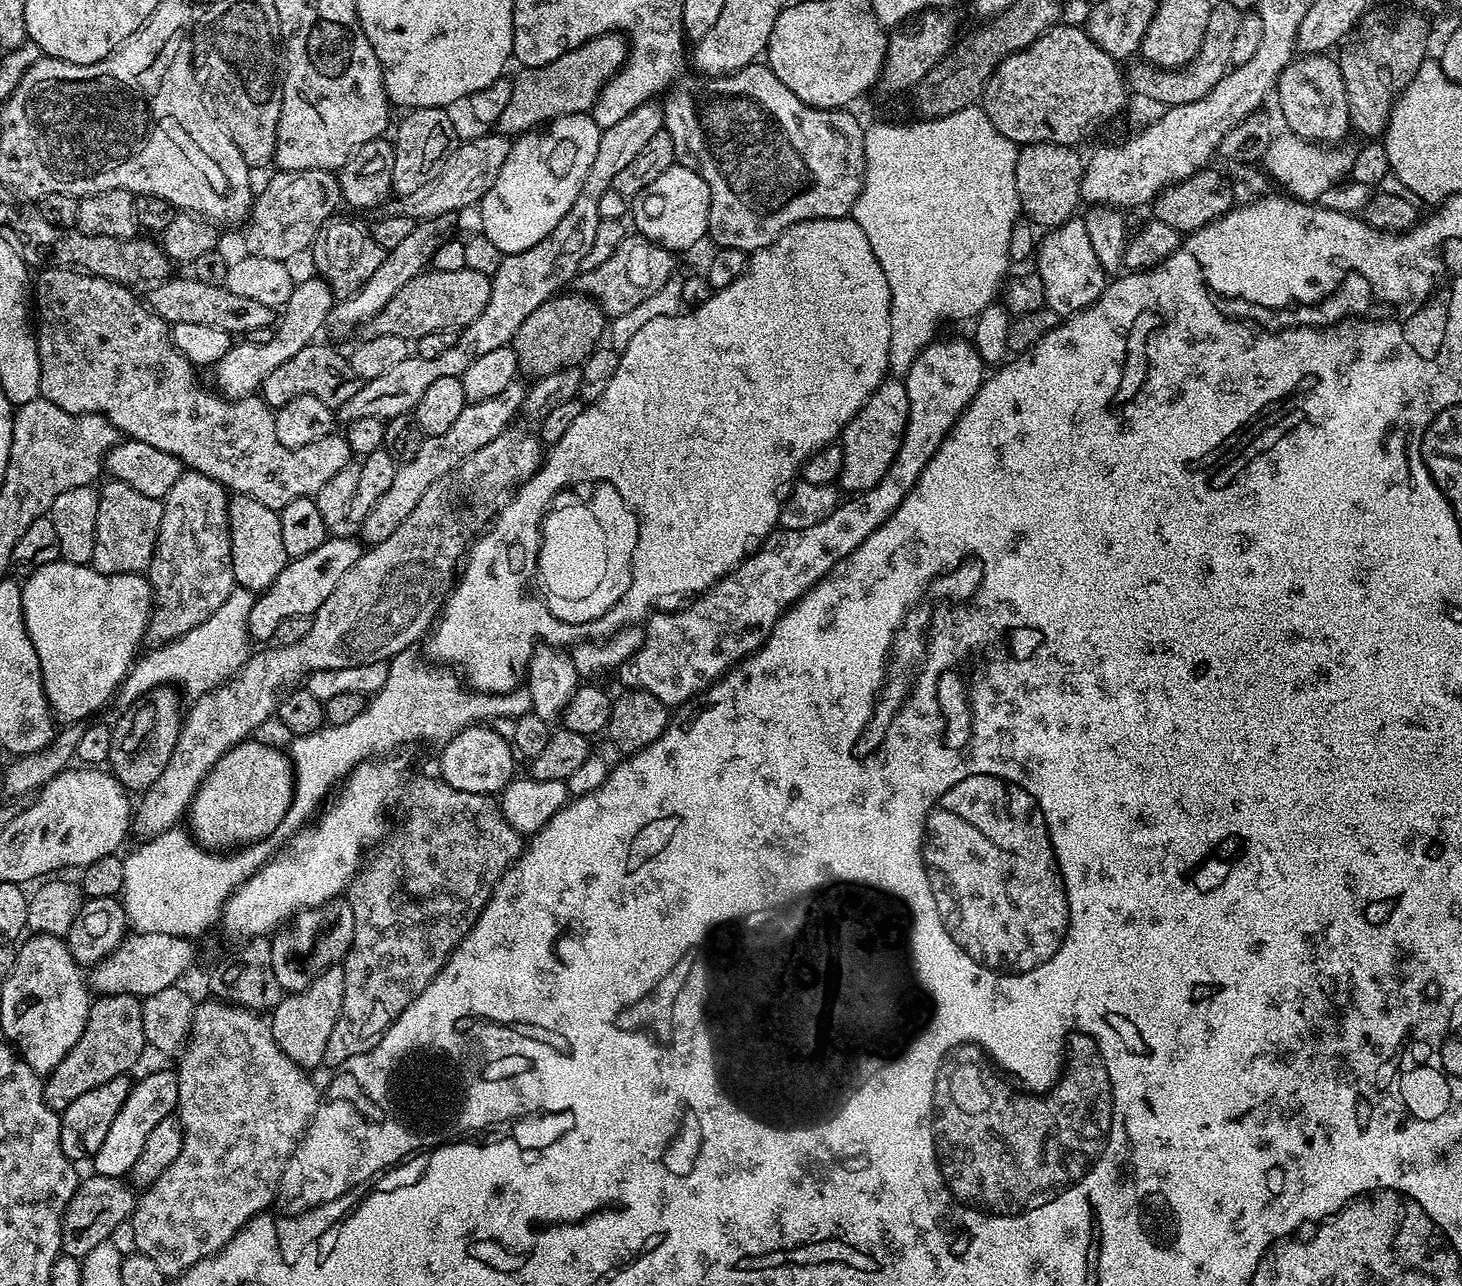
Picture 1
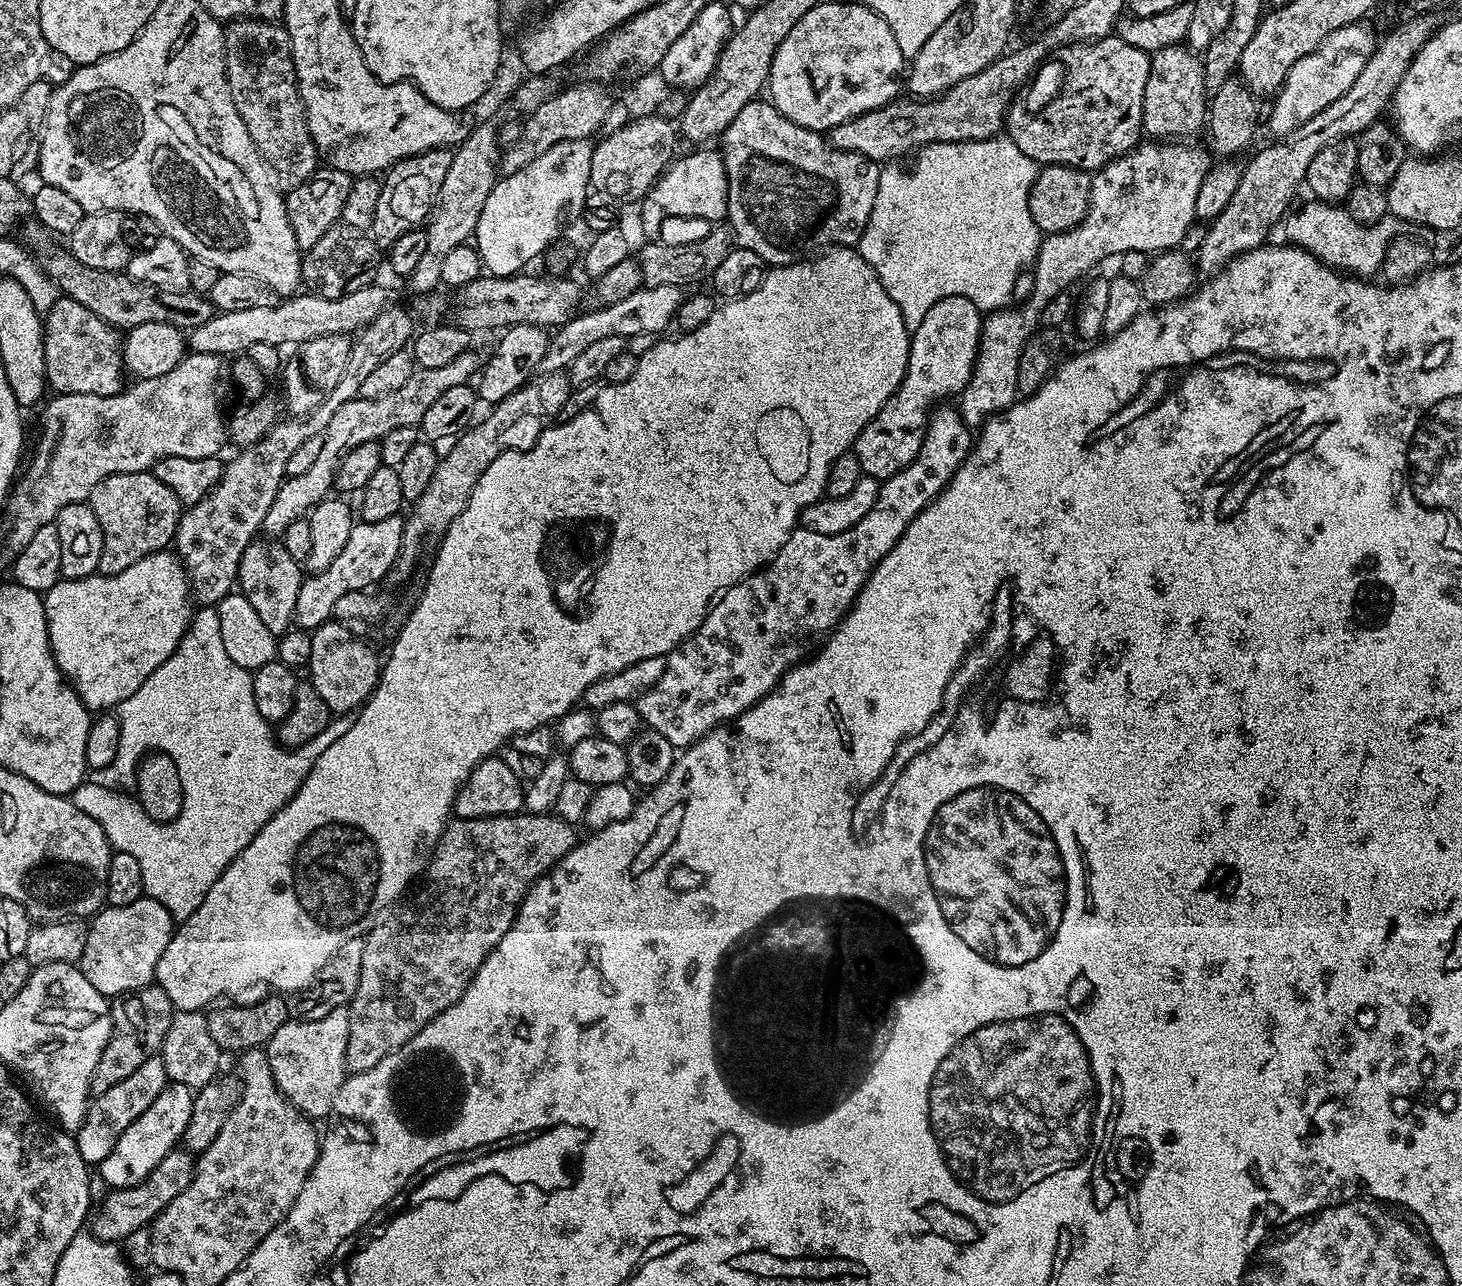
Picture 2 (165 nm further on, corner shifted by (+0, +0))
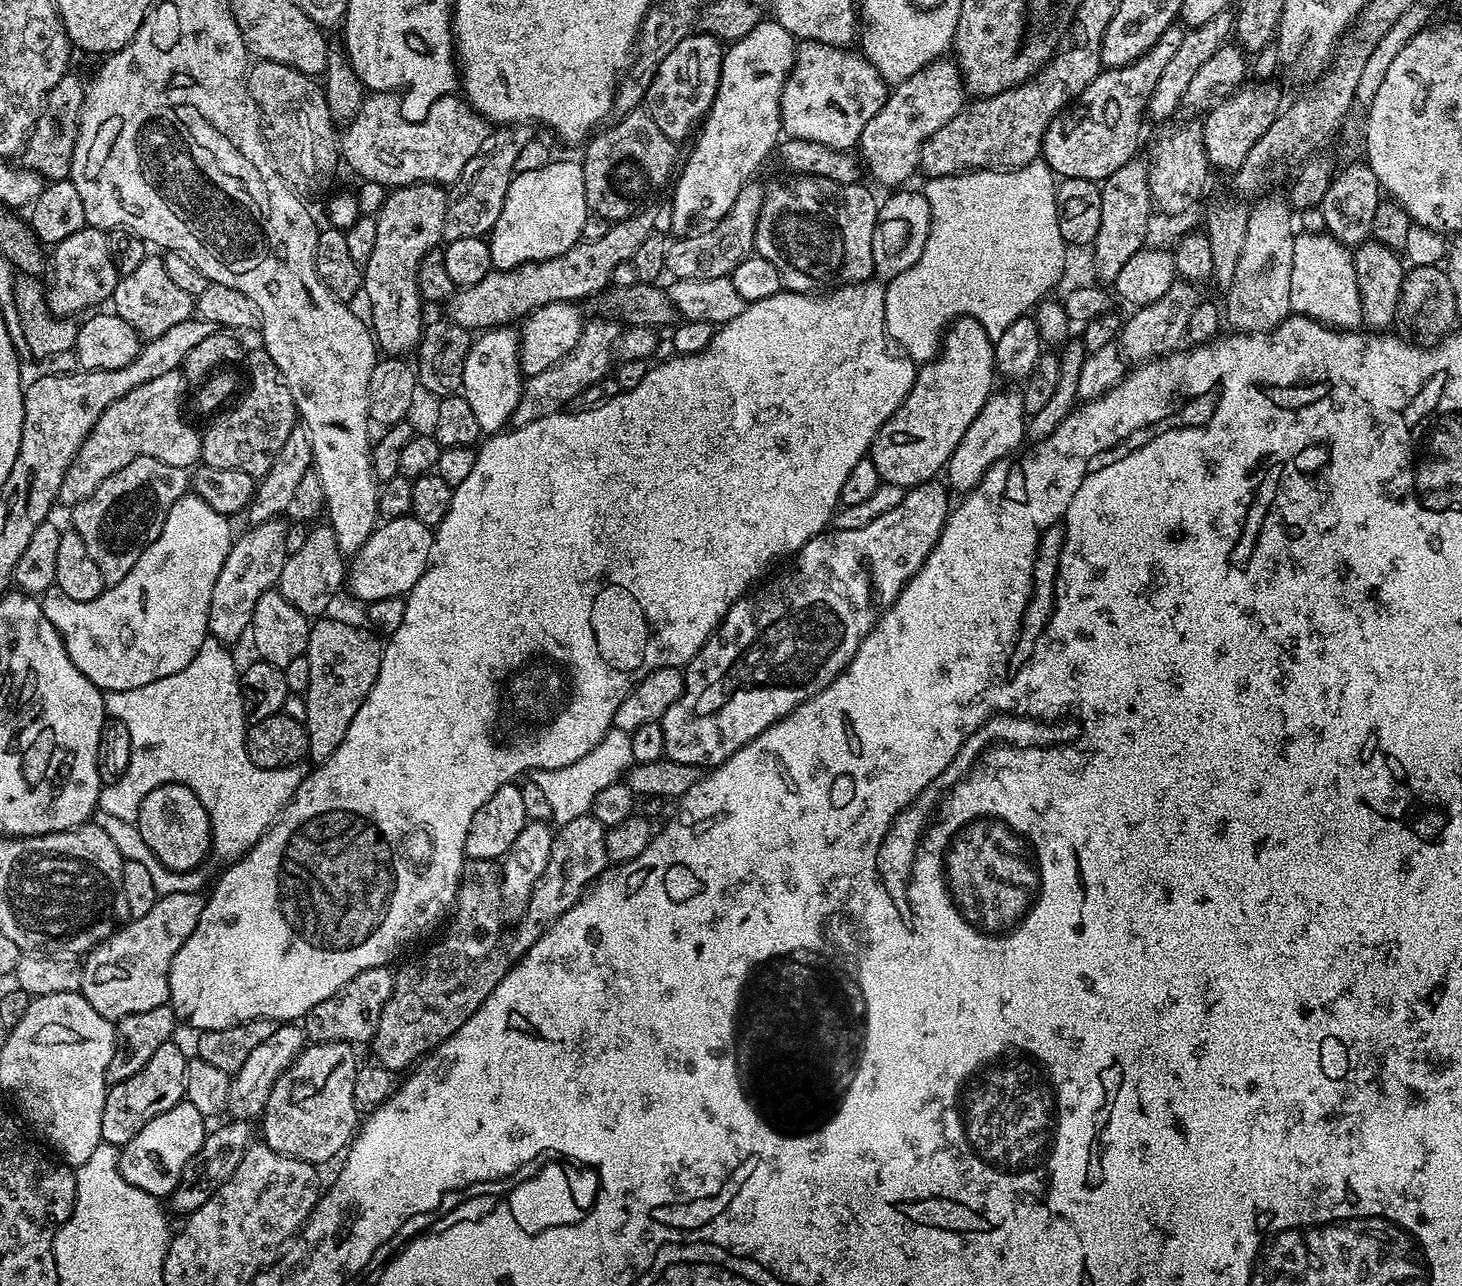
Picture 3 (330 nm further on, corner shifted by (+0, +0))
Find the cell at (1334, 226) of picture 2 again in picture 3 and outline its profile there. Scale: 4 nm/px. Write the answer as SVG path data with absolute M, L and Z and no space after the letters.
M1326 232L1297 233L1290 278L1290 302L1295 315L1308 316L1341 330L1361 327L1361 294L1358 292L1352 253L1347 245Z

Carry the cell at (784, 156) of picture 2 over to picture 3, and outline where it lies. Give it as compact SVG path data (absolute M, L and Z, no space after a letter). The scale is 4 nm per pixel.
M803 174L793 175L792 180L788 180L784 184L784 188L776 188L770 194L765 195L760 213L758 214L758 222L756 223L756 247L755 255L768 259L770 263L778 269L780 275L780 283L789 292L807 292L809 294L819 293L821 290L831 289L833 286L841 284L862 284L866 280L873 279L874 276L874 226L876 225L876 210L878 200L872 197L872 192L868 188L863 188L863 183L855 184L839 184L830 178L822 178L821 176L806 176Z

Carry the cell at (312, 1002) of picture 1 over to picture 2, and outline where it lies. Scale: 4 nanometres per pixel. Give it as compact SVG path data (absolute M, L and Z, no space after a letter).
M343 1007L313 1020L288 1019L267 1042L270 1070L278 1090L309 1118L327 1117L332 1111L332 1100L346 1079L346 1038L350 1038L350 1018L347 1007Z

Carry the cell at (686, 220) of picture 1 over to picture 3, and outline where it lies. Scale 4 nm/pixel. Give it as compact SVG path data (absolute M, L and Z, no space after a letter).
M765 18L758 22L758 26L754 26L754 30L750 30L750 34L746 34L741 40L731 41L727 45L724 61L722 62L722 70L720 71L720 85L716 91L716 97L714 102L708 107L708 114L702 120L702 123L698 128L698 135L695 137L696 145L692 148L692 153L688 156L688 161L683 164L679 169L680 177L676 180L676 189L672 192L672 224L676 228L684 228L688 224L688 220L708 220L704 222L715 222L720 220L730 210L730 206L734 206L734 198L738 198L738 194L742 190L742 186L746 186L753 179L752 176L760 167L764 164L764 159L767 158L771 152L777 147L778 141L782 136L782 129L780 127L780 99L782 98L782 90L784 89L784 83L786 78L790 74L790 70L794 66L796 61L796 49L798 47L798 41L795 36L791 36L790 33L780 25L775 18Z

